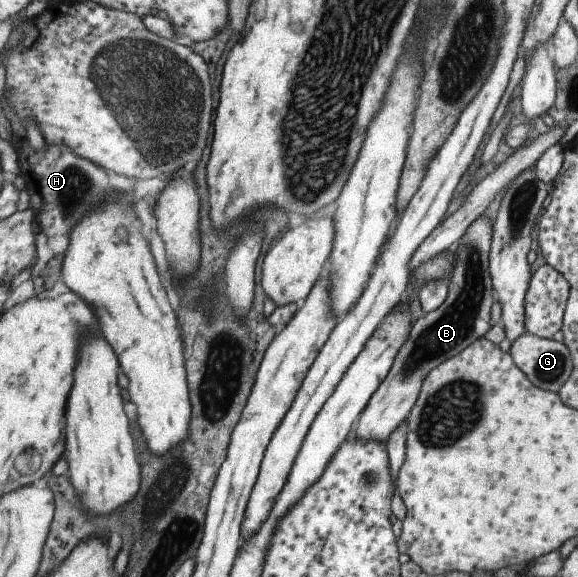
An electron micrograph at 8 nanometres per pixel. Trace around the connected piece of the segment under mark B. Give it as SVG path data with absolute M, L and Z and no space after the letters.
M486 214L478 215L456 242L455 263L447 280L444 302L427 312L411 325L404 344L359 414L351 432L354 439L378 439L387 442L387 436L397 424L406 422L418 396L423 378L432 367L458 354L469 342L483 337L488 329L490 306L494 301L489 279L489 242L493 222Z

